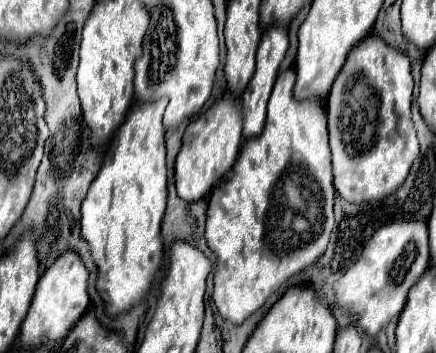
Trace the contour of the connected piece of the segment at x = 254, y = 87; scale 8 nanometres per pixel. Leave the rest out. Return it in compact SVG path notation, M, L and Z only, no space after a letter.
M277 25L277 27L269 27L259 43L259 51L257 51L257 67L255 67L255 75L249 81L247 91L243 93L243 101L241 101L241 113L243 113L243 137L257 137L263 131L265 125L265 115L267 115L267 101L273 89L273 83L277 79L277 71L279 65L285 57L285 51L289 47L289 37L287 37L287 27Z

